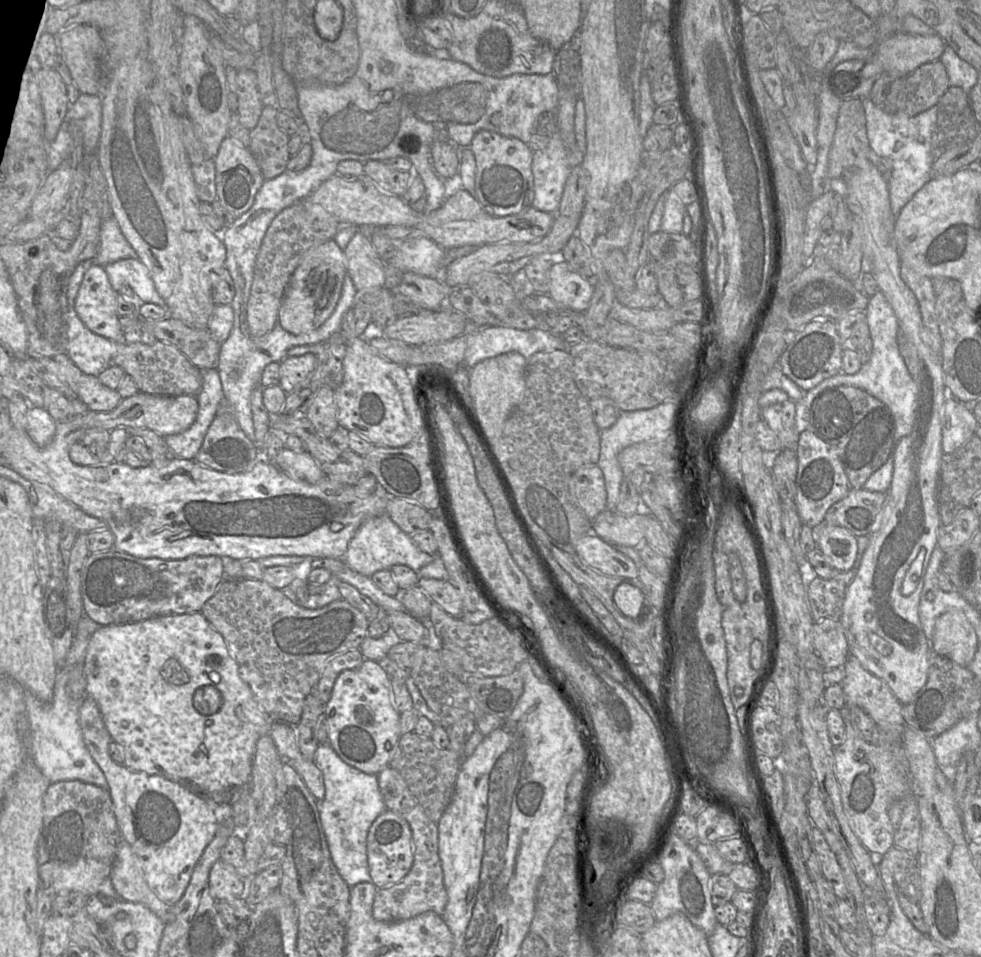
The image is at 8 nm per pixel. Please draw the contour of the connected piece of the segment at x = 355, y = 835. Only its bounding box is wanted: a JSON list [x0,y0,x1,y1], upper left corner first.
[313,743,386,886]

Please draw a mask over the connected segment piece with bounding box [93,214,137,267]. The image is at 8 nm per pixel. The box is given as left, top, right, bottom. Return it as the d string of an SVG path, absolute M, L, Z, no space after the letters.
M109 215L99 233L100 247L97 249L93 262L101 266L120 259L137 258L136 252L122 234L117 221Z

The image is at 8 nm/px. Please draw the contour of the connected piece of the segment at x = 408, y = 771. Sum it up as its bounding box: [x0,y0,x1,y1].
[390,732,461,824]

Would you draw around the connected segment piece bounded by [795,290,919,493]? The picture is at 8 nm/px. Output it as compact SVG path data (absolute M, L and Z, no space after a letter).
M878 290L873 296L869 297L865 314L866 322L870 330L870 338L873 343L870 360L866 364L862 365L861 369L856 374L848 375L841 372L838 375L825 379L819 385L807 391L799 401L795 402L796 425L799 435L803 431L808 430L808 425L810 424L809 417L811 405L815 398L823 390L829 388L838 386L854 386L867 391L882 401L890 409L894 417L894 444L892 447L892 453L887 462L869 477L863 488L869 491L887 493L893 478L896 448L901 439L909 436L915 427L917 409L919 405L919 390L899 349L899 324L897 317L890 303L880 290Z

